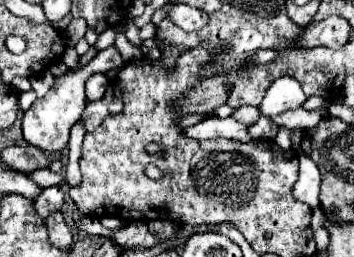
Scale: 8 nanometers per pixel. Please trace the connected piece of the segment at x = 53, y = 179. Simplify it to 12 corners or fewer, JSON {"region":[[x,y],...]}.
{"region":[[50,168],[30,174],[42,188],[58,186],[64,178]]}

